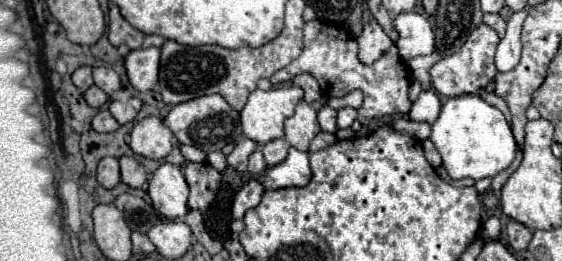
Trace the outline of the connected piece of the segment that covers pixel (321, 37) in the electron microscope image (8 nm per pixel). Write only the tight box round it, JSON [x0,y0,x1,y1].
[270,20,412,124]

